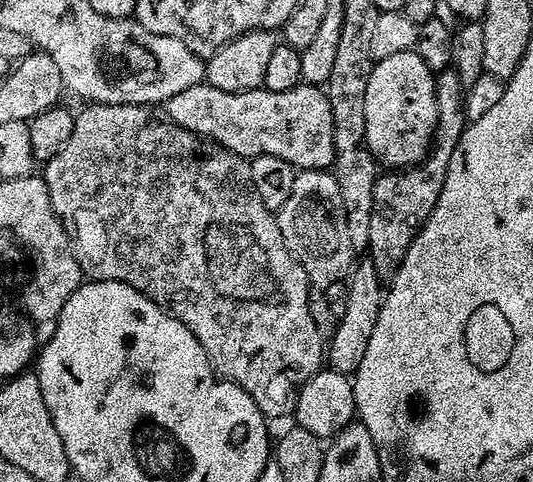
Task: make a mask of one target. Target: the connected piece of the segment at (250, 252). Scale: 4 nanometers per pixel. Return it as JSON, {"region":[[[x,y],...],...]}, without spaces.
{"region":[[[95,105],[84,106],[85,110],[73,118],[71,140],[63,146],[63,151],[55,155],[55,159],[44,162],[43,176],[47,195],[51,201],[53,213],[61,221],[66,234],[71,235],[73,254],[79,263],[82,274],[90,281],[122,281],[135,291],[139,291],[147,299],[151,299],[157,306],[164,309],[179,323],[183,323],[199,339],[203,351],[209,356],[213,364],[214,373],[226,381],[235,382],[247,395],[251,395],[253,402],[264,413],[266,418],[285,417],[297,408],[299,391],[314,377],[323,365],[323,338],[317,329],[315,319],[311,319],[309,297],[297,297],[295,289],[285,289],[281,279],[273,277],[273,267],[269,265],[271,253],[277,245],[283,243],[283,235],[277,226],[276,216],[259,199],[253,189],[249,174],[249,161],[237,156],[229,149],[223,149],[208,139],[202,139],[196,133],[181,129],[178,125],[171,125],[164,120],[153,121],[150,125],[141,125],[137,129],[137,120],[142,110],[136,105]]]}

